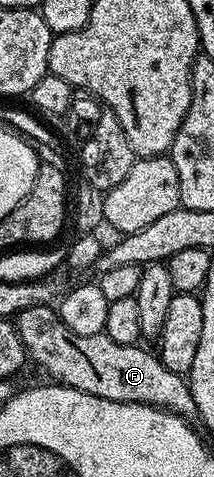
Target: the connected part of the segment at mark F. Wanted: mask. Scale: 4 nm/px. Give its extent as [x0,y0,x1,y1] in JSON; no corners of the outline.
[16,306,198,422]

